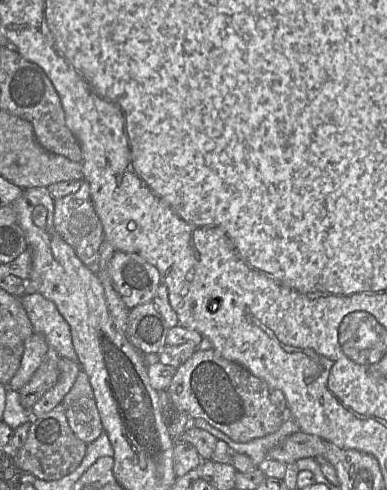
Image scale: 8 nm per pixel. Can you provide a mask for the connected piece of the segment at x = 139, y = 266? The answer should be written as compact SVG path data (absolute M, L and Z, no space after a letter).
M115 251L110 275L129 310L152 301L161 283L158 269L135 253Z

